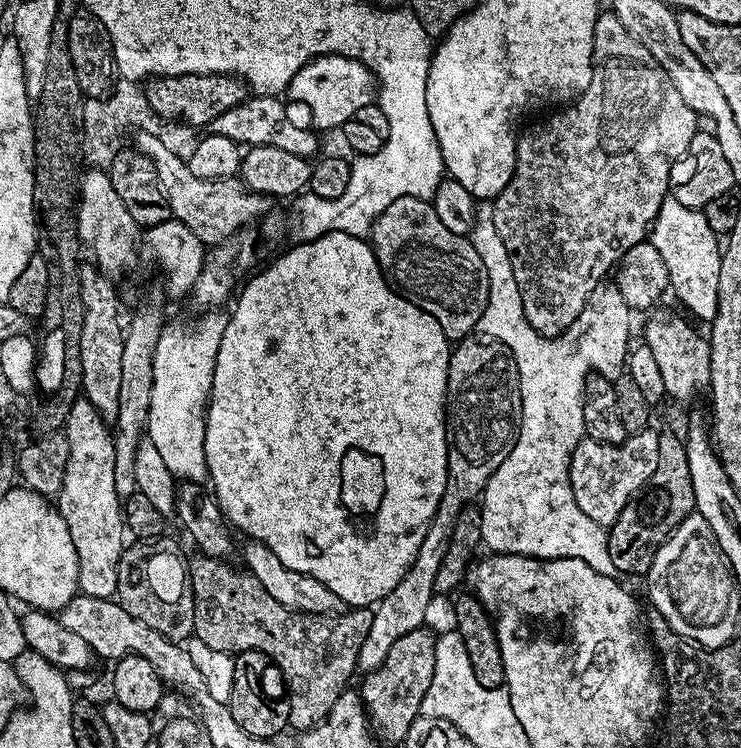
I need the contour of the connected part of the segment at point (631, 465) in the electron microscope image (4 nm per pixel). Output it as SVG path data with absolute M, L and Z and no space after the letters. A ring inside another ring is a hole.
M649 426L641 432L631 433L621 444L603 444L597 440L583 439L572 452L568 467L568 481L574 490L578 510L606 530L622 514L629 500L639 492L658 466L658 438L660 432Z

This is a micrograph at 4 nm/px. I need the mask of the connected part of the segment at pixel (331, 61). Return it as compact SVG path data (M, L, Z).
M318 56L309 64L304 64L298 74L288 84L286 93L289 101L297 100L312 111L311 127L343 129L345 122L354 120L362 106L373 103L378 96L376 77L362 61L345 56Z

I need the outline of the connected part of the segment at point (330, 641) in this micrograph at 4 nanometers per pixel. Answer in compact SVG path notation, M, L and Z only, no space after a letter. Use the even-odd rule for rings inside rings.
M196 554L190 560L190 575L192 577L192 593L194 594L194 636L195 639L206 642L213 650L222 650L239 654L246 650L258 650L266 654L273 665L280 667L284 675L284 684L288 687L288 722L296 730L315 728L324 721L318 714L324 712L327 716L338 702L338 698L349 687L348 679L352 671L357 671L360 662L362 642L366 642L366 634L370 634L370 622L374 612L371 607L352 608L331 616L292 612L284 608L282 602L274 602L266 590L262 590L262 582L254 578L251 572L243 567L235 568L228 560L215 560L210 556Z

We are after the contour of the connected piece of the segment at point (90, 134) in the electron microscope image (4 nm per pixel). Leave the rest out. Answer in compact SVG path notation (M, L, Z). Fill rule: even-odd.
M119 77L111 95L102 99L85 97L81 124L81 155L89 163L88 166L96 170L106 170L112 164L114 156L124 147L122 134L124 126L128 124L132 130L139 130L146 134L158 136L166 150L173 151L174 156L188 160L195 153L199 140L197 129L180 121L162 119L155 114L147 101L143 87L135 80Z

